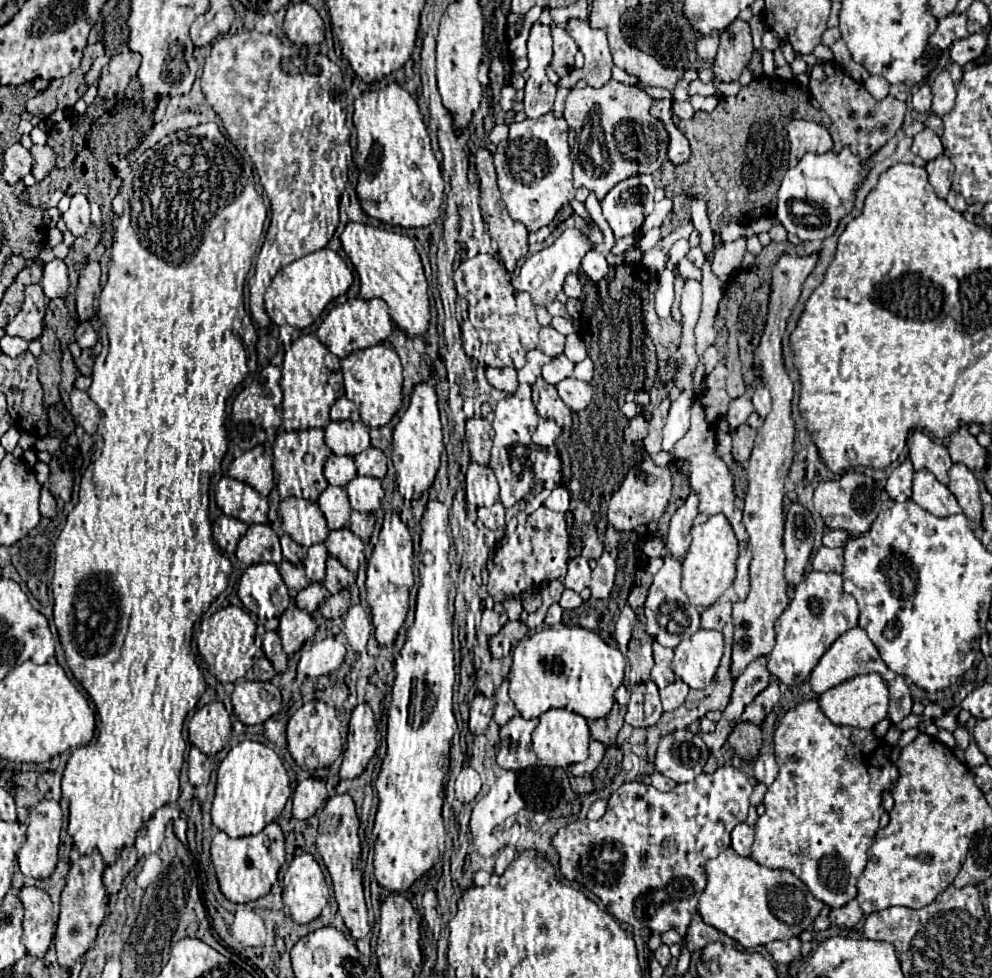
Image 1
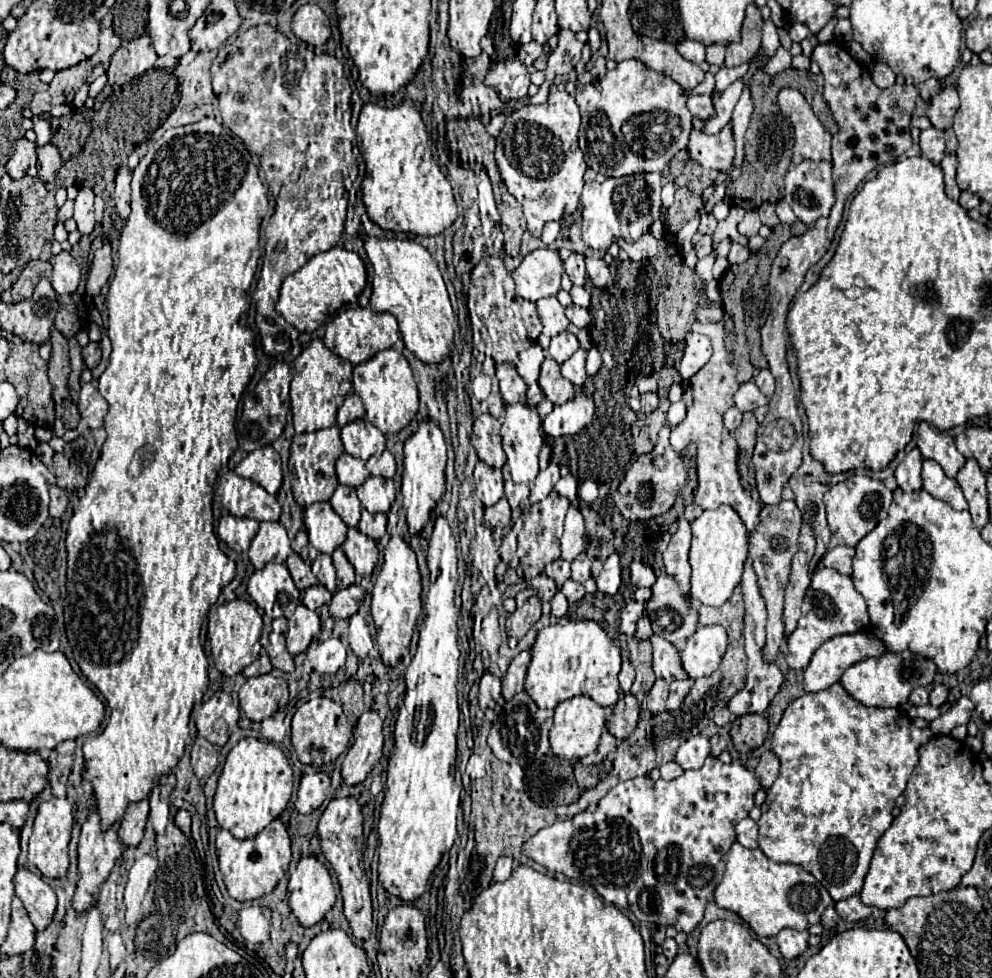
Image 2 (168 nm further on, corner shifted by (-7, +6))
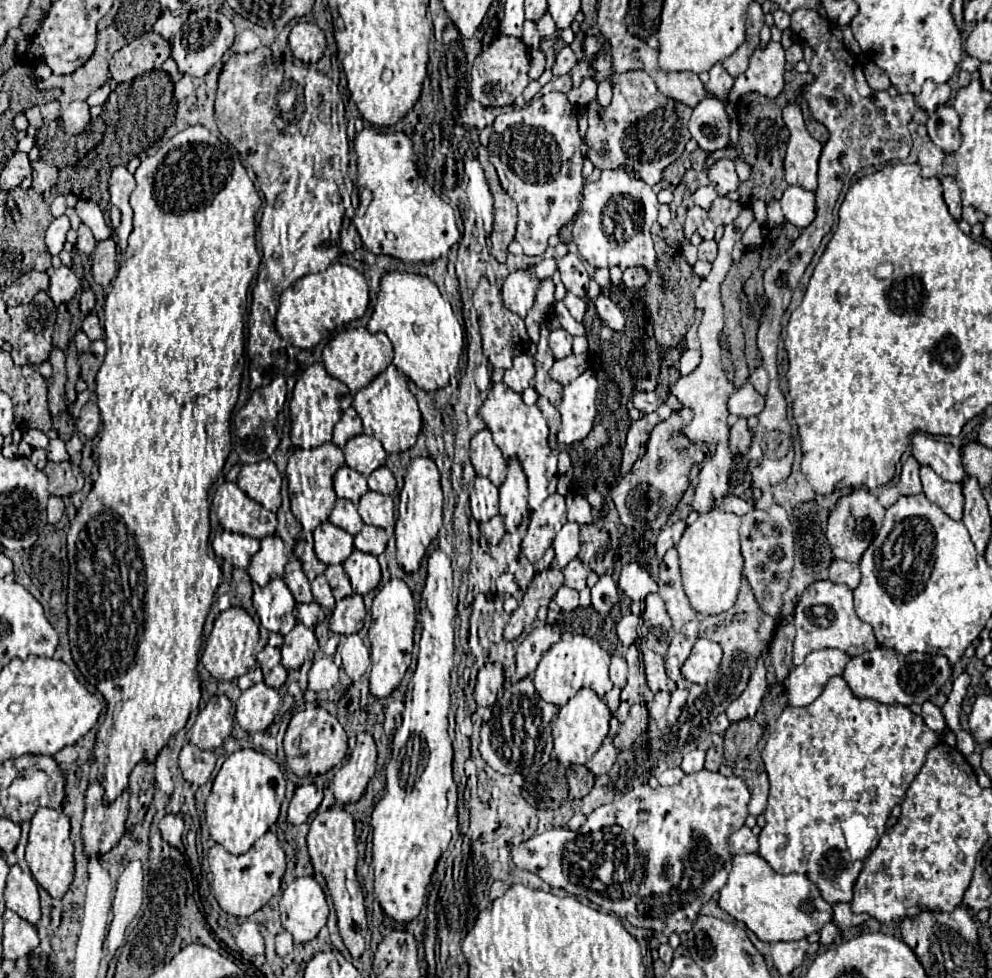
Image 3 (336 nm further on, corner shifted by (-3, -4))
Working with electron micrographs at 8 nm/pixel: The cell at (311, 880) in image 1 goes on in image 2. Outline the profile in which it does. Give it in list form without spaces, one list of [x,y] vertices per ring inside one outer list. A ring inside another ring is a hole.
[[[315,856],[301,858],[289,876],[289,906],[299,924],[313,926],[335,904],[335,888],[329,870]]]

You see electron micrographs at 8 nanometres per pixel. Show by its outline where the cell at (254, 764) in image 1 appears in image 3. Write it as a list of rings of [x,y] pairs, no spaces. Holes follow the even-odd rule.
[[[245,748],[233,752],[217,772],[211,794],[205,802],[209,836],[231,854],[245,854],[279,816],[285,798],[285,778],[281,768],[263,752]]]

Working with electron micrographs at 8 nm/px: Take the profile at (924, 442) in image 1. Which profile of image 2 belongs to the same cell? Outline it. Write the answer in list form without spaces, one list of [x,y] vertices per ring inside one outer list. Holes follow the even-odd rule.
[[[921,422],[917,428],[917,448],[923,458],[935,460],[951,478],[955,478],[959,468],[965,464],[965,458],[955,448],[953,438],[935,430],[935,426],[927,422]]]

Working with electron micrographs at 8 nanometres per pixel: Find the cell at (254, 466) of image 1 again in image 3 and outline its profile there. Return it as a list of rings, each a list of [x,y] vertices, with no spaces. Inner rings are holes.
[[[271,460],[245,464],[237,478],[237,486],[241,486],[251,500],[271,512],[277,512],[281,506],[281,485],[281,474]]]

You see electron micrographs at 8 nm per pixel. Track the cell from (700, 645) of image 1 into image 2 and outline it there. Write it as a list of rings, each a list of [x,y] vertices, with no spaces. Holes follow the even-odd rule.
[[[699,626],[681,650],[681,662],[689,678],[711,676],[719,668],[725,648],[727,632],[723,626]]]

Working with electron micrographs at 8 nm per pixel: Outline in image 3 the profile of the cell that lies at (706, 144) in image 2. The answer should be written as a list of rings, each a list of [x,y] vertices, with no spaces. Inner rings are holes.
[[[717,160],[709,172],[709,182],[713,188],[717,188],[719,196],[725,196],[729,192],[735,192],[739,186],[739,178],[735,172],[735,164],[731,160]]]

